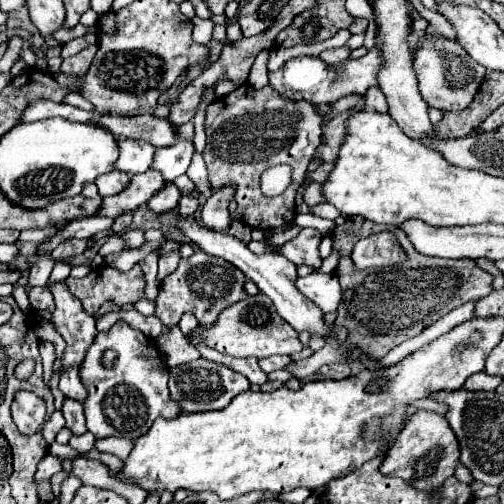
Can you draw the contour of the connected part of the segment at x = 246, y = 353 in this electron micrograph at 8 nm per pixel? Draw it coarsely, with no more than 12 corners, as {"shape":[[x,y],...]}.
{"shape":[[263,293],[197,325],[191,345],[231,357],[297,353],[297,331]]}

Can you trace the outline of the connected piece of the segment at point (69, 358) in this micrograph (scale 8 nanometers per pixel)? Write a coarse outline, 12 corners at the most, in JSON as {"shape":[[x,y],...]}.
{"shape":[[65,281],[51,283],[49,321],[67,343],[63,369],[79,367],[97,335]]}

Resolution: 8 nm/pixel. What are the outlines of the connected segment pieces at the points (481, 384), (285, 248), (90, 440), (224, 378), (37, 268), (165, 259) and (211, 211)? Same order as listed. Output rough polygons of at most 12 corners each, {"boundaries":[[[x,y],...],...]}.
{"boundaries":[[[485,371],[465,381],[467,391],[495,391],[501,383]],[[301,229],[279,253],[295,265],[321,265],[319,231]],[[87,431],[72,436],[69,445],[85,454],[94,448],[95,436]],[[203,357],[169,369],[181,411],[223,409],[249,381]],[[51,255],[39,257],[29,271],[31,285],[47,283],[53,261]],[[165,253],[159,257],[161,283],[179,263],[179,253]],[[233,185],[217,189],[201,209],[201,223],[227,231]]]}

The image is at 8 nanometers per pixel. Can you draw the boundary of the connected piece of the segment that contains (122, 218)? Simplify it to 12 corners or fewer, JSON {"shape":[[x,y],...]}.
{"shape":[[123,213],[115,219],[113,231],[117,235],[129,229],[133,213]]}

